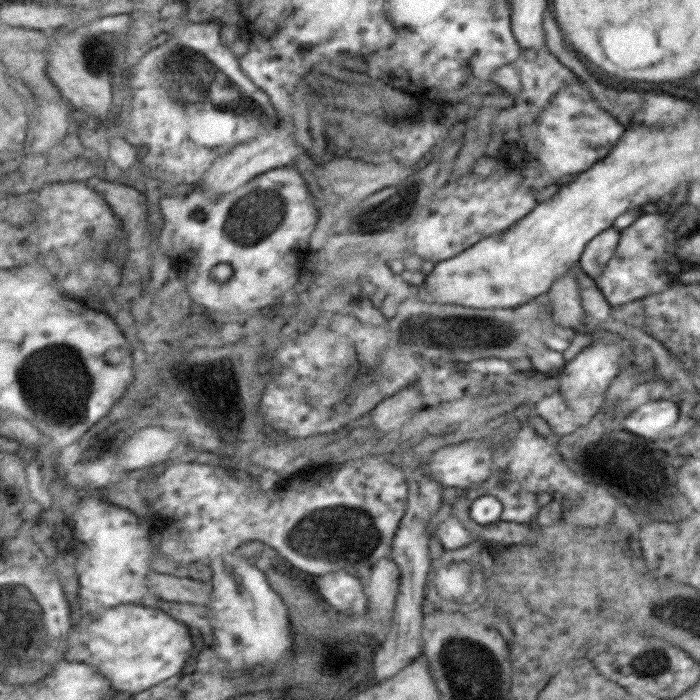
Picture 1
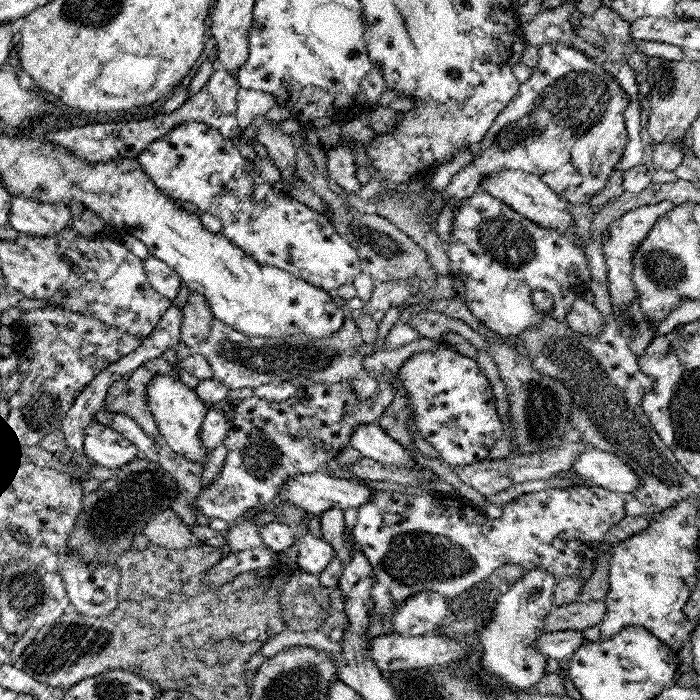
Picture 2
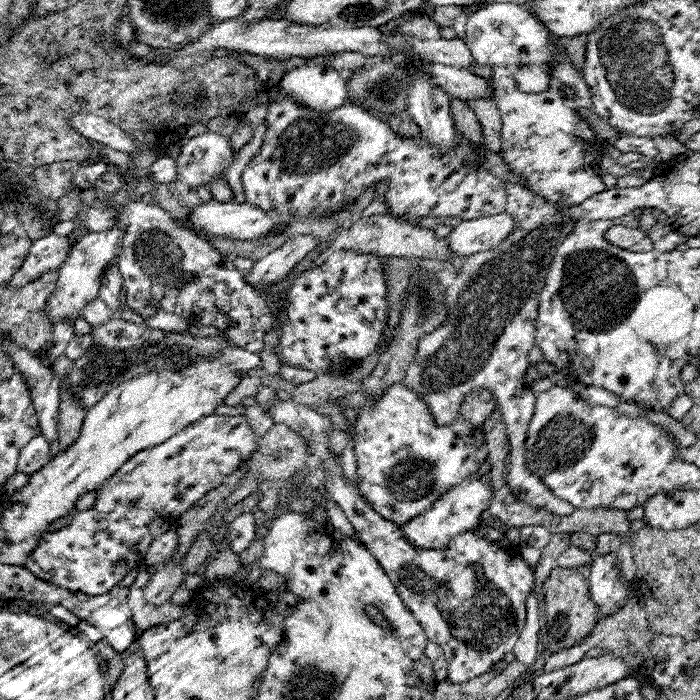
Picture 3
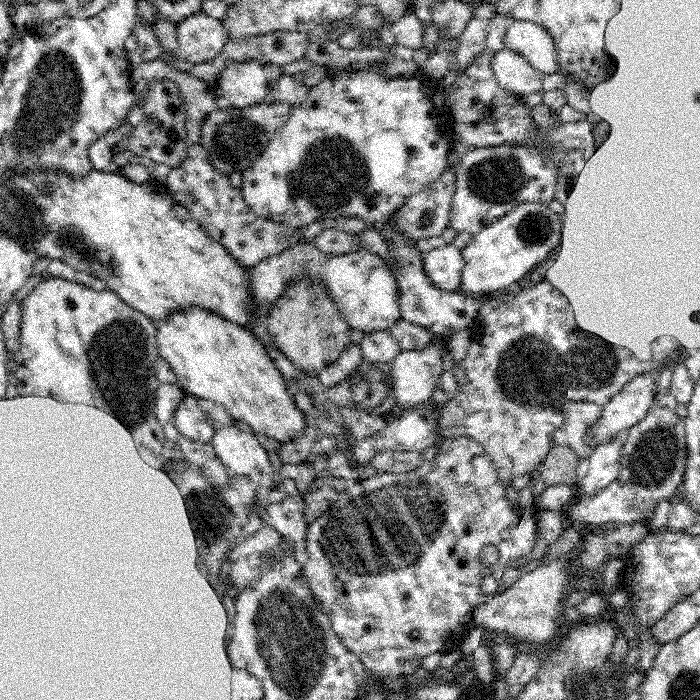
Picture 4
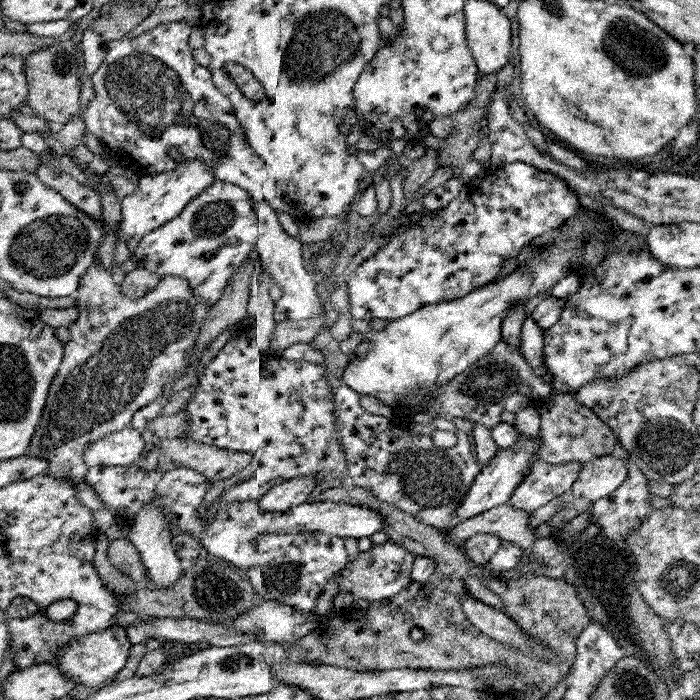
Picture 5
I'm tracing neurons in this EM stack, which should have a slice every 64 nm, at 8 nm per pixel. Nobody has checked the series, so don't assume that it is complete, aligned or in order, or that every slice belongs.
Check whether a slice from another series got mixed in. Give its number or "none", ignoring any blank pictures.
4

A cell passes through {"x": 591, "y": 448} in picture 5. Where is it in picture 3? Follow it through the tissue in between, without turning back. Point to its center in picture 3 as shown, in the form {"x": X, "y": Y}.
{"x": 22, "y": 312}

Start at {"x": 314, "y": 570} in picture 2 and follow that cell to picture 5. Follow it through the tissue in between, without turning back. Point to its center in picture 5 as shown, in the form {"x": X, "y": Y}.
{"x": 384, "y": 570}

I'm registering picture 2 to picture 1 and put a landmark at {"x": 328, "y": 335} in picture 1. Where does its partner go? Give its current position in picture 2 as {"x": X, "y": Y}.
{"x": 433, "y": 361}

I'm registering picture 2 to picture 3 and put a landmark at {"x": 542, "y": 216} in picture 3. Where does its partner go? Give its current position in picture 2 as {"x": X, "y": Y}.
{"x": 654, "y": 488}

